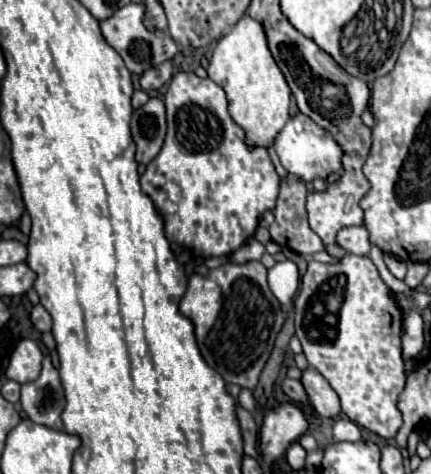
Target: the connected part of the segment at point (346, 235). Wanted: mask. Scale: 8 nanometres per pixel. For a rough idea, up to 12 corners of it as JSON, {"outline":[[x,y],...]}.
{"outline":[[346,227],[336,243],[352,253],[368,257],[366,227]]}

